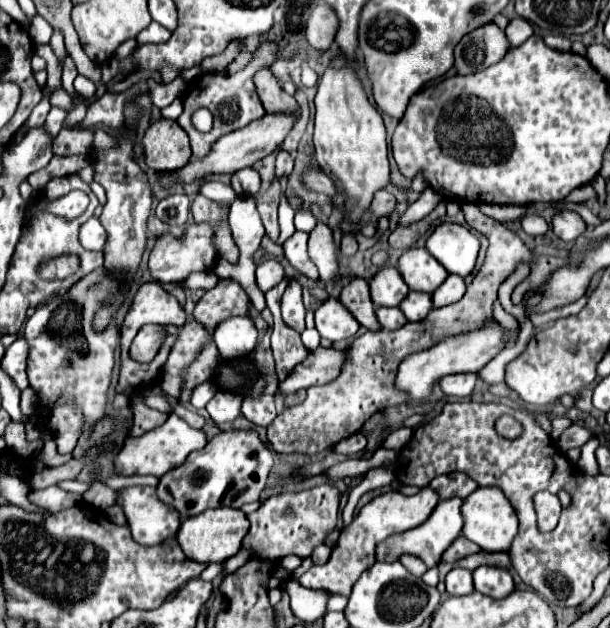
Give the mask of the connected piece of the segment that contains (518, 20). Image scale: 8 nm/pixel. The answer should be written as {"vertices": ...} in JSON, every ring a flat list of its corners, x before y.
{"vertices":[[515,17,515,19,509,21,505,33,507,33,509,41,511,41,511,47,519,47,521,43,525,43,533,35,533,27,523,17]]}

